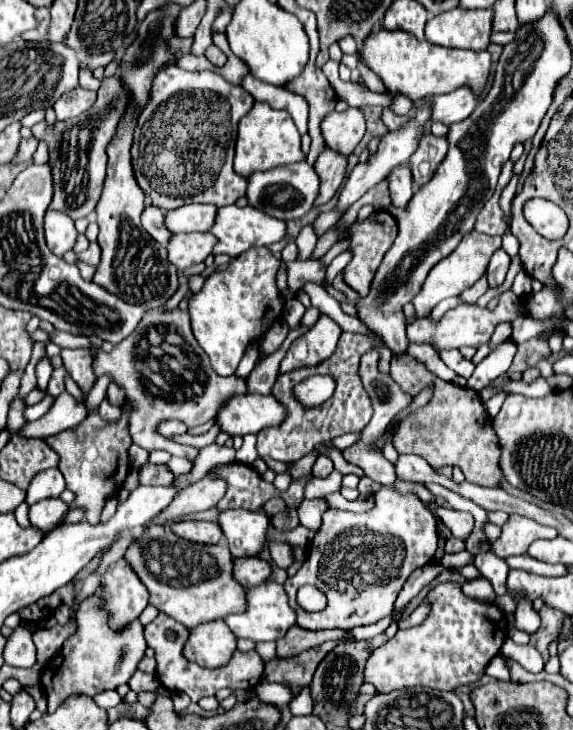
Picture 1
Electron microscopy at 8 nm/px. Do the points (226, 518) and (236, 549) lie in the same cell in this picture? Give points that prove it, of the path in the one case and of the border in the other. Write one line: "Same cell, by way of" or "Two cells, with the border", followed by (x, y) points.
Same cell, by way of (231, 534)

